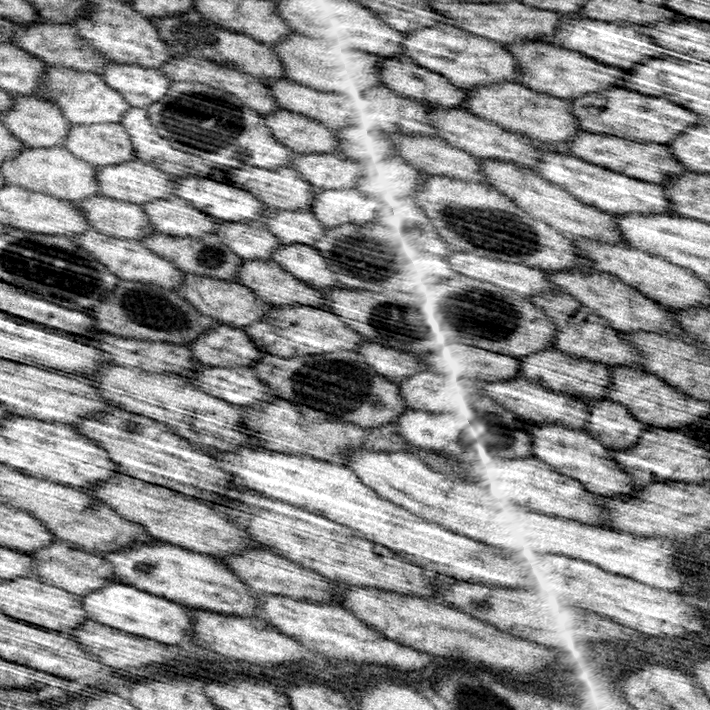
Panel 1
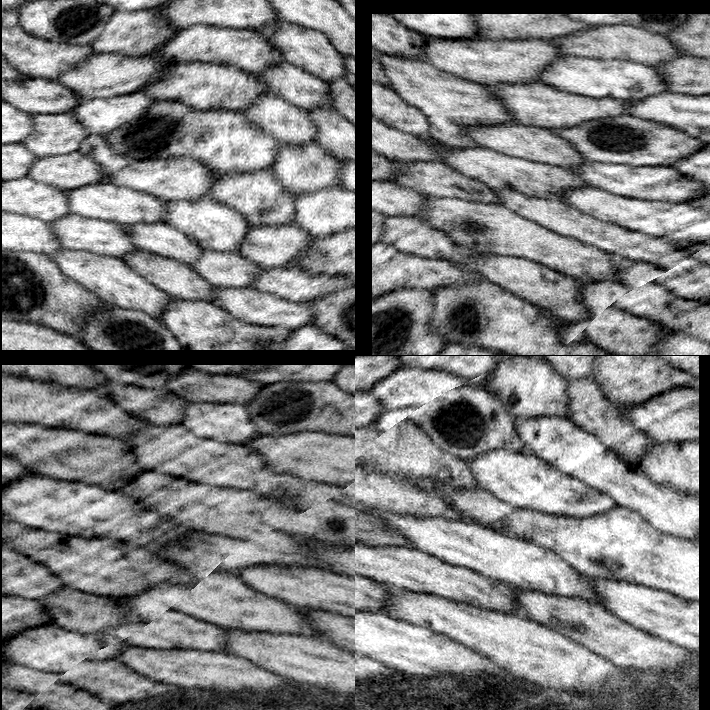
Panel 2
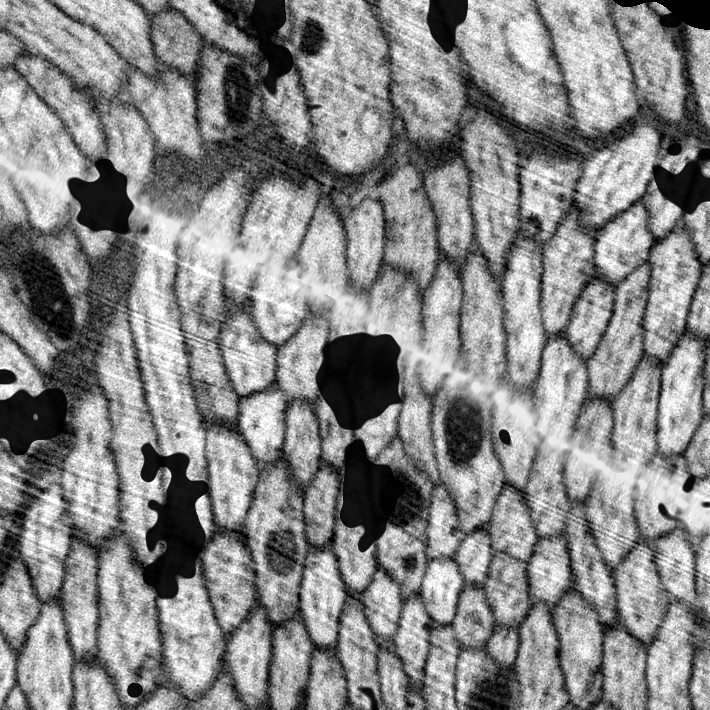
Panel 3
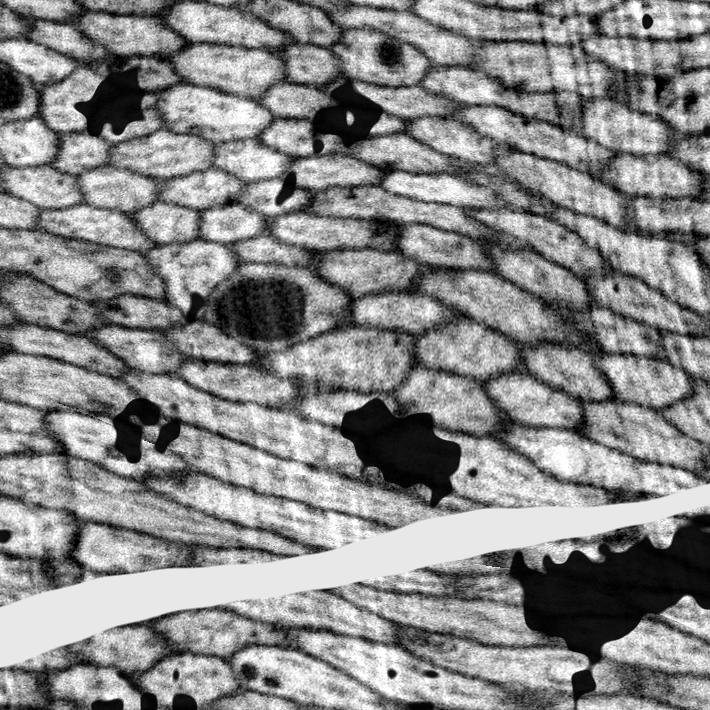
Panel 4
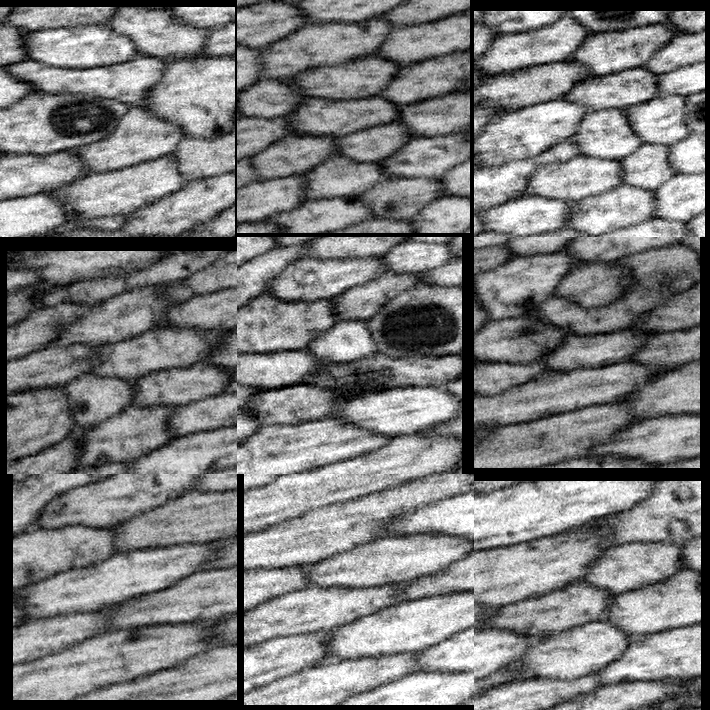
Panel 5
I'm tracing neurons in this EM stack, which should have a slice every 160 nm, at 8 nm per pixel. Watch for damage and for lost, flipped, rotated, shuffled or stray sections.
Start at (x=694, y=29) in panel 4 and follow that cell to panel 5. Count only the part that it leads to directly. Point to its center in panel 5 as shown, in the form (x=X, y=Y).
(x=91, y=47)

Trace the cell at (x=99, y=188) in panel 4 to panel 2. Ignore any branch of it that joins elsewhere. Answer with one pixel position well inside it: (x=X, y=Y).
(x=20, y=196)

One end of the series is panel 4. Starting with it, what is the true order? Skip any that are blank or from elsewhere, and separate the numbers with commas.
4, 5, 2, 1, 3

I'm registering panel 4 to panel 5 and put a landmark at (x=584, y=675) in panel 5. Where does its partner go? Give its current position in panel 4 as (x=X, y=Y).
(x=130, y=700)

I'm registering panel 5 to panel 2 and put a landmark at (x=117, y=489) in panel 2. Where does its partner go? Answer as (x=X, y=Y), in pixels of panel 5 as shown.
(x=575, y=455)

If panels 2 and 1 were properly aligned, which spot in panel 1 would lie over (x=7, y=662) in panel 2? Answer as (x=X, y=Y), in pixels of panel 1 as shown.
(x=36, y=628)

